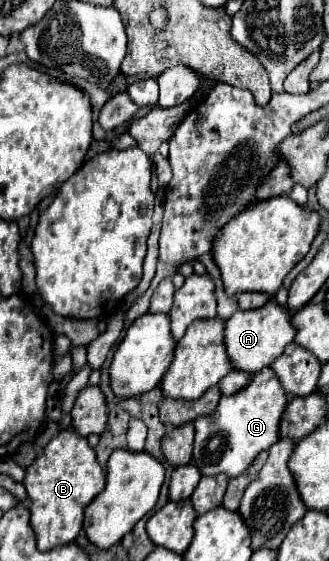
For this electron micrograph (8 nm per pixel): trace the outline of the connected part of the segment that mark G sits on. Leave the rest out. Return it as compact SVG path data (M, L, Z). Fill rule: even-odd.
M272 368L250 372L248 384L238 390L236 396L222 396L212 414L194 420L196 438L192 464L204 476L226 474L228 478L234 478L236 474L242 474L262 450L268 450L276 440L280 440L278 424L286 404L288 396Z

